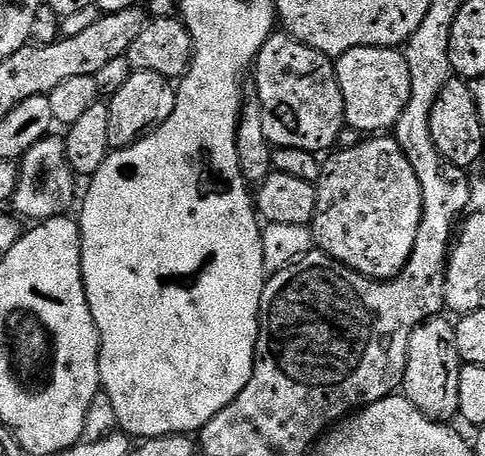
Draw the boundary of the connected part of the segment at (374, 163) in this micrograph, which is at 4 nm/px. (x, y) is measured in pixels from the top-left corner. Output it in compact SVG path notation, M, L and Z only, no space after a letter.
M368 137L358 145L332 154L327 156L328 160L323 160L320 179L314 184L316 208L310 224L313 244L334 261L370 280L397 279L414 253L418 225L424 212L422 185L418 181L418 173L414 173L414 165L406 161L406 153L392 137Z

